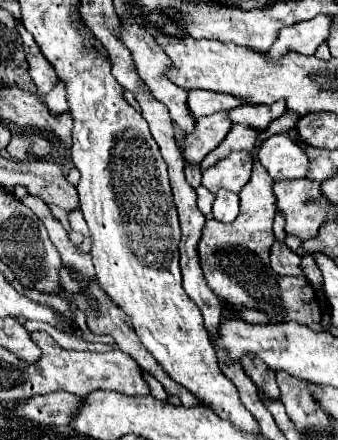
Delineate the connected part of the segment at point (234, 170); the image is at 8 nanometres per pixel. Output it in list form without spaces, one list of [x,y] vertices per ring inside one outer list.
[[[235,152],[225,160],[219,160],[203,172],[203,186],[213,194],[223,186],[227,190],[239,192],[251,178],[251,152]]]

